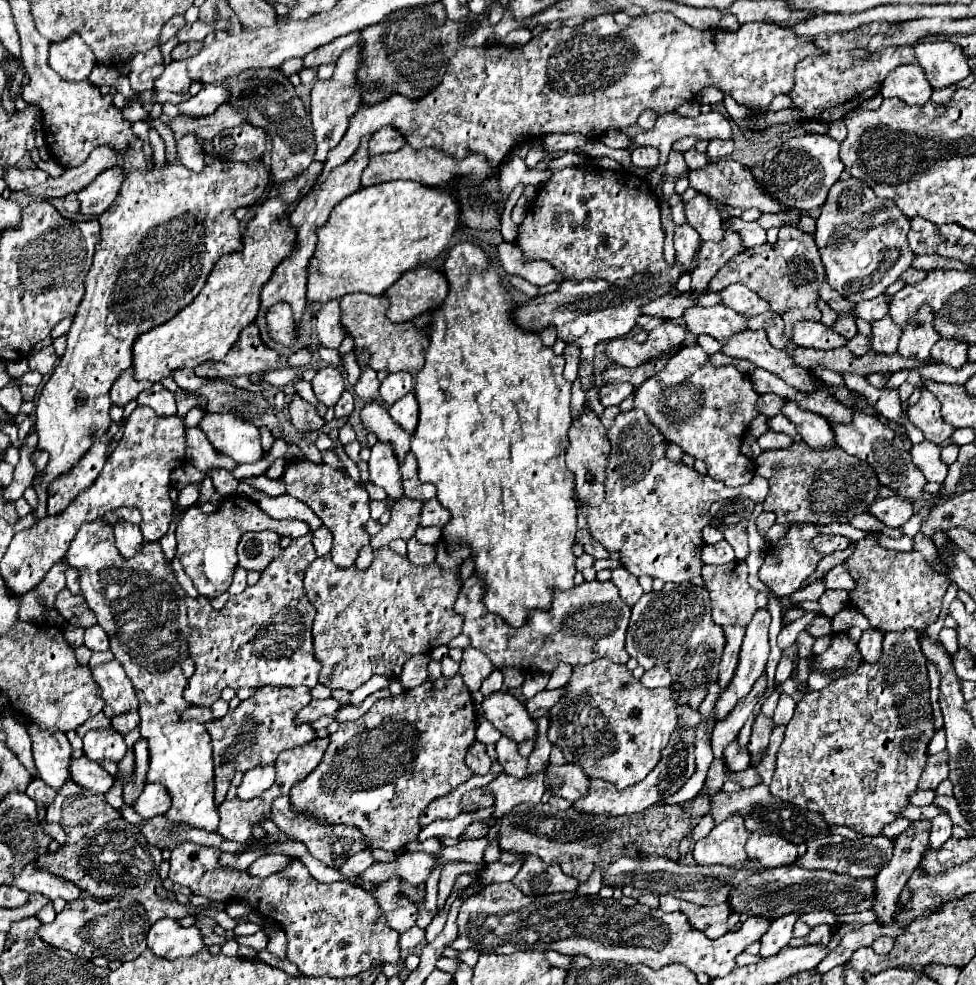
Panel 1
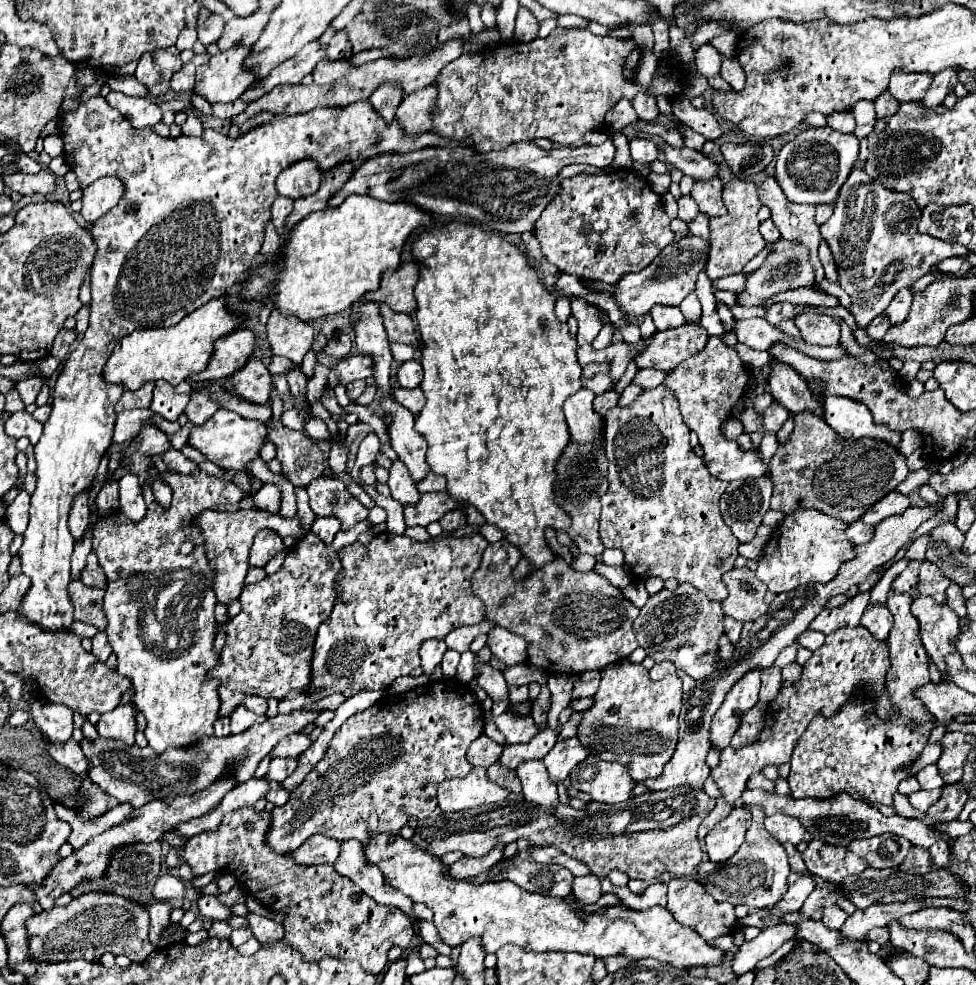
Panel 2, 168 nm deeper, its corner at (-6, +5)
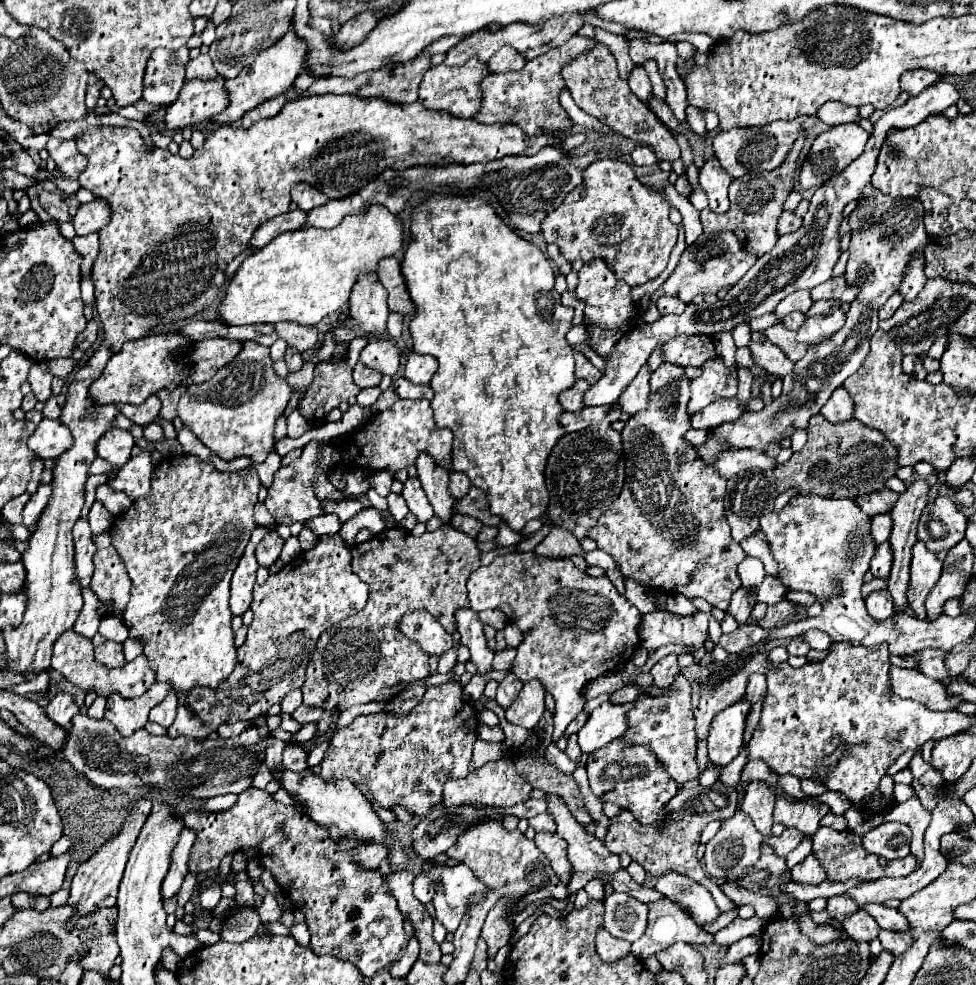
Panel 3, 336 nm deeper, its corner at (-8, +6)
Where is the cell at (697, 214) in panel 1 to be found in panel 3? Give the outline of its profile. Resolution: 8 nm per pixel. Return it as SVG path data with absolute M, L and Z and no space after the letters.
M709 158L705 166L699 170L699 186L709 198L709 208L713 212L727 212L729 210L729 198L727 188L731 184L731 176L721 168L717 158Z

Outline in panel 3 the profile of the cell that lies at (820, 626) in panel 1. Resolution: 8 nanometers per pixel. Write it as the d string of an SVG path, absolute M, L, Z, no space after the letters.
M889 542L879 544L879 546L877 546L877 552L875 552L873 560L871 560L871 572L873 572L873 576L875 576L875 578L887 578L887 576L889 576L891 562L893 562L893 556L891 556Z

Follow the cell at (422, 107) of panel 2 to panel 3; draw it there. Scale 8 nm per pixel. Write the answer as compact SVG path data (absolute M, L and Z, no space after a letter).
M471 58L467 64L463 66L433 66L429 68L429 72L425 74L421 88L419 88L419 104L423 104L427 110L435 110L435 112L449 112L457 118L473 118L479 110L479 100L481 100L481 90L479 90L479 82L481 78L485 78L489 74L489 68L485 62Z

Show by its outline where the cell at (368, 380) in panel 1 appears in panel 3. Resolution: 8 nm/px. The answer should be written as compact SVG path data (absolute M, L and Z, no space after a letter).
M378 386L369 388L369 390L361 390L357 394L357 404L363 406L363 408L369 408L379 398L379 394L381 394L381 390Z

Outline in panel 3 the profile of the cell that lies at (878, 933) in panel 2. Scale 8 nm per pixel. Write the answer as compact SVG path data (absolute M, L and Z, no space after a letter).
M859 910L851 918L847 918L843 922L843 928L853 940L863 940L863 942L875 940L881 932L881 928L877 928L877 922L865 910Z

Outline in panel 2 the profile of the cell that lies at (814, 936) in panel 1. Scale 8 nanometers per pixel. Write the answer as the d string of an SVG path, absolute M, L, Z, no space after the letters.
M831 905L831 907L823 909L823 923L829 929L841 929L845 919L847 919L847 913L839 905Z

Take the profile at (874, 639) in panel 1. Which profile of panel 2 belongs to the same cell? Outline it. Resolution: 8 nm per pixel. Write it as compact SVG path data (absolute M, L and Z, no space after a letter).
M869 603L867 609L865 609L865 613L863 613L861 625L865 629L869 629L873 637L879 637L881 641L885 641L889 637L889 631L891 631L893 617L891 617L891 613L889 613L889 609L885 605Z

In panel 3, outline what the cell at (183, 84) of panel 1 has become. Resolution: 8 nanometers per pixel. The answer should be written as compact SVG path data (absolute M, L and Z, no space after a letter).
M201 54L195 60L187 62L187 72L185 72L185 80L193 80L193 78L203 78L203 80L211 80L217 76L217 70L211 62L211 58L207 54Z

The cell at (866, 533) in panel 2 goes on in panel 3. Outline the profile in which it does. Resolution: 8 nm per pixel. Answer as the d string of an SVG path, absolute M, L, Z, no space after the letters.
M881 514L881 516L873 516L871 518L871 536L877 544L883 544L887 542L889 538L889 532L891 532L891 516L889 514Z

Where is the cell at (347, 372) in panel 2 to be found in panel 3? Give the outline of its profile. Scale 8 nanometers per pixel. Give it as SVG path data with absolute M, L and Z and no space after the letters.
M371 340L361 350L359 360L383 376L393 376L399 368L399 348L393 340Z

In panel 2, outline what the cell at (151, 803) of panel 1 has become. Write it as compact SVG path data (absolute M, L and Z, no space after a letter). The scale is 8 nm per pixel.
M305 709L293 711L289 715L277 715L267 719L261 725L253 725L251 729L229 735L229 737L203 737L191 747L171 747L165 753L155 753L151 747L125 745L115 739L97 741L81 739L81 749L89 761L87 777L99 785L107 795L119 799L121 803L129 803L133 807L145 805L149 801L169 803L179 795L193 795L197 791L207 789L219 777L233 777L237 785L249 781L261 763L261 759L287 735L301 731L307 723L313 723L319 713L311 713Z

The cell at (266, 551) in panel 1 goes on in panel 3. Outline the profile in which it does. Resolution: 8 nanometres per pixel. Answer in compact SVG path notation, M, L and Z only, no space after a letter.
M277 534L273 536L265 536L259 544L257 544L257 550L255 550L255 556L257 556L257 562L259 566L271 566L279 554L281 554L281 548L283 548L283 538L279 538Z

